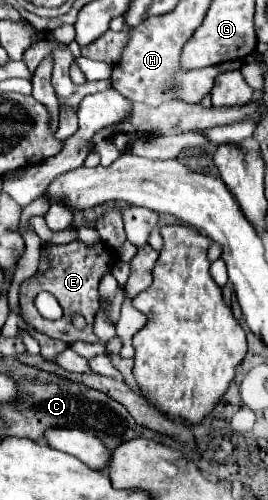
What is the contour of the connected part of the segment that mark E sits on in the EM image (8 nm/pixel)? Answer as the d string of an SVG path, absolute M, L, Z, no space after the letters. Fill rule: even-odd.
M80 241L74 243L66 243L66 245L48 245L46 253L50 255L50 271L44 271L42 275L34 275L26 281L20 283L20 307L22 307L22 317L26 319L26 323L30 323L32 327L44 331L46 335L60 339L64 343L74 343L74 341L84 341L84 343L96 343L98 337L92 331L94 325L94 315L98 311L98 283L100 279L112 271L112 255L106 249L106 245L98 243L96 247L86 247ZM40 291L48 291L52 293L58 303L64 309L64 319L58 321L48 321L44 317L40 317L40 313L34 307L34 299ZM72 313L82 313L86 319L86 329L84 331L76 331L70 323L70 315Z

